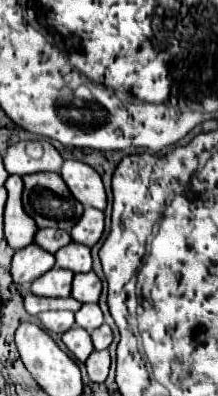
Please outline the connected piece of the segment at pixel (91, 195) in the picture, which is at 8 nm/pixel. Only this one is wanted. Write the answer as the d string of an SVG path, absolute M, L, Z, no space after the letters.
M65 161L61 169L61 177L65 185L69 187L71 195L85 207L95 207L95 209L105 209L107 205L107 195L101 183L101 177L95 169L81 161Z

